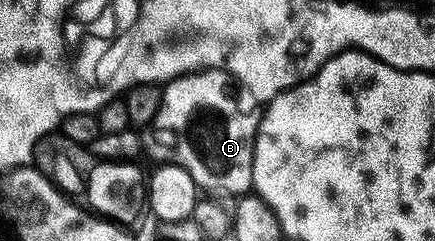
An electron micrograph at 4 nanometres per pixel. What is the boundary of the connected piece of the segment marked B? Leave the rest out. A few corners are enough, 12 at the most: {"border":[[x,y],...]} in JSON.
{"border":[[220,69],[169,79],[146,151],[197,188],[253,190],[262,115]]}

